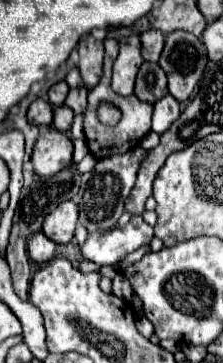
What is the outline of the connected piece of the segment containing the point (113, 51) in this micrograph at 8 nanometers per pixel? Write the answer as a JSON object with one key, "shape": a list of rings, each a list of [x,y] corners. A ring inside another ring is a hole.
{"shape":[[[113,37],[105,39],[105,61],[103,61],[103,77],[97,83],[95,89],[89,91],[89,107],[85,111],[85,139],[89,143],[89,151],[95,157],[107,157],[107,155],[123,155],[125,151],[129,151],[131,147],[137,147],[141,143],[141,139],[151,131],[151,113],[153,113],[153,105],[149,103],[141,103],[139,99],[131,97],[121,97],[117,93],[111,91],[111,67],[113,61],[117,59],[117,51],[119,51],[119,43]],[[101,103],[109,103],[113,107],[119,107],[121,111],[121,121],[115,127],[103,125],[97,117],[97,107]]]}

